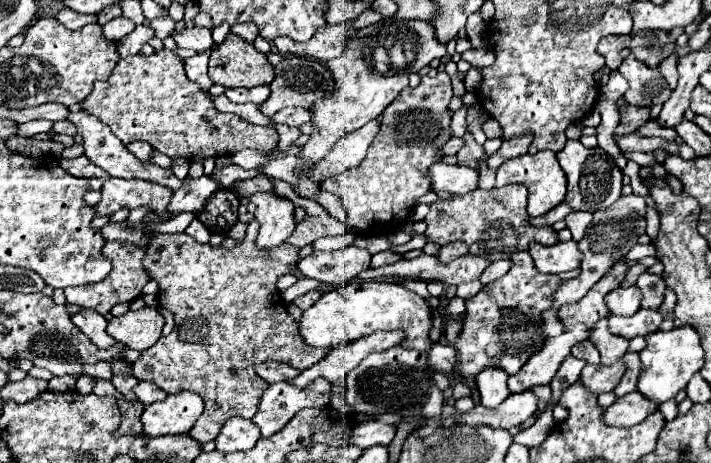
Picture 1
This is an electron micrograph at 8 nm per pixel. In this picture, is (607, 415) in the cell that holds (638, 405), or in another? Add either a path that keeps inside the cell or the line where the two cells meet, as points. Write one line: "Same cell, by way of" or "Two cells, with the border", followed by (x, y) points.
Same cell, by way of (626, 408)

